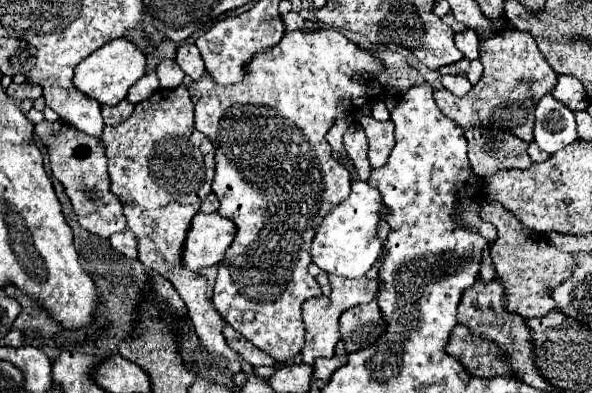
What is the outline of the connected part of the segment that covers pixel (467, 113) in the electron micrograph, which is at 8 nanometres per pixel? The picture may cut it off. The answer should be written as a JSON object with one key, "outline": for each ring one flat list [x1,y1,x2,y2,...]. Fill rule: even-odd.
{"outline":[[507,27,481,45,479,61,483,63,483,77,465,97,457,97,447,89,439,89,435,91,435,103,463,129,483,125,499,127,531,143,535,107,539,99,551,93,557,85,557,73,551,69,551,65,547,65,533,35,515,27]]}

